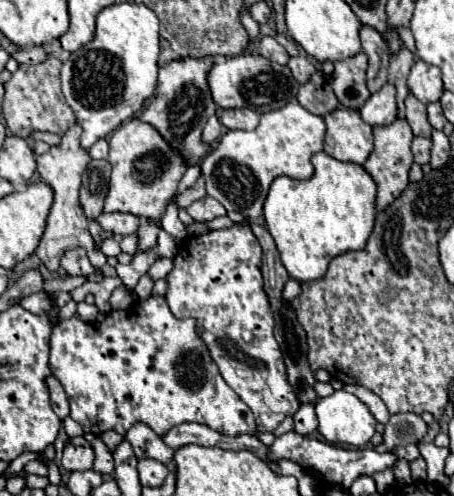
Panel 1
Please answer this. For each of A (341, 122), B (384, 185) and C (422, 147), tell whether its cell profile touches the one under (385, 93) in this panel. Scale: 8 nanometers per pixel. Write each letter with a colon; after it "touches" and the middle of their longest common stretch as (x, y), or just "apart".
A: touches (364, 120)
B: touches (385, 124)
C: apart

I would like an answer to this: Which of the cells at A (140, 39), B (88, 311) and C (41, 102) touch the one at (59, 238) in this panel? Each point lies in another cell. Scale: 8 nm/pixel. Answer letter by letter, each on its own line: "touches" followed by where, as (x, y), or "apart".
A: touches (81, 135)
B: apart
C: touches (68, 128)

